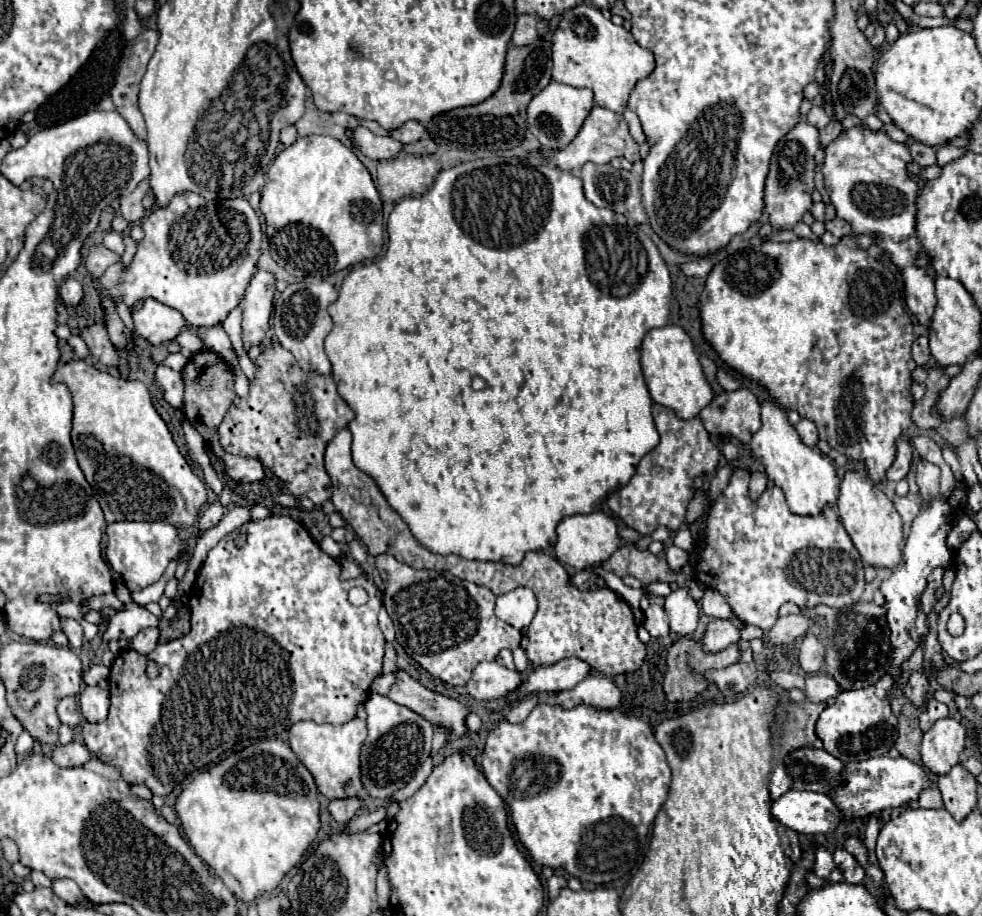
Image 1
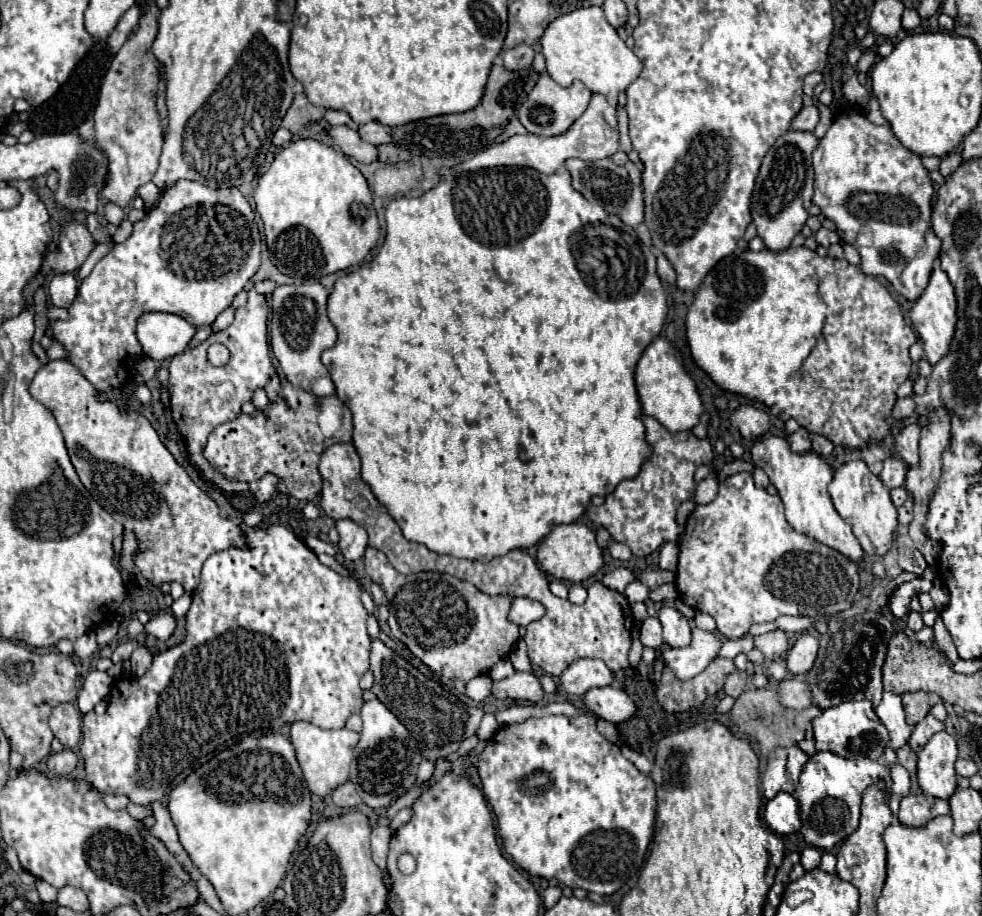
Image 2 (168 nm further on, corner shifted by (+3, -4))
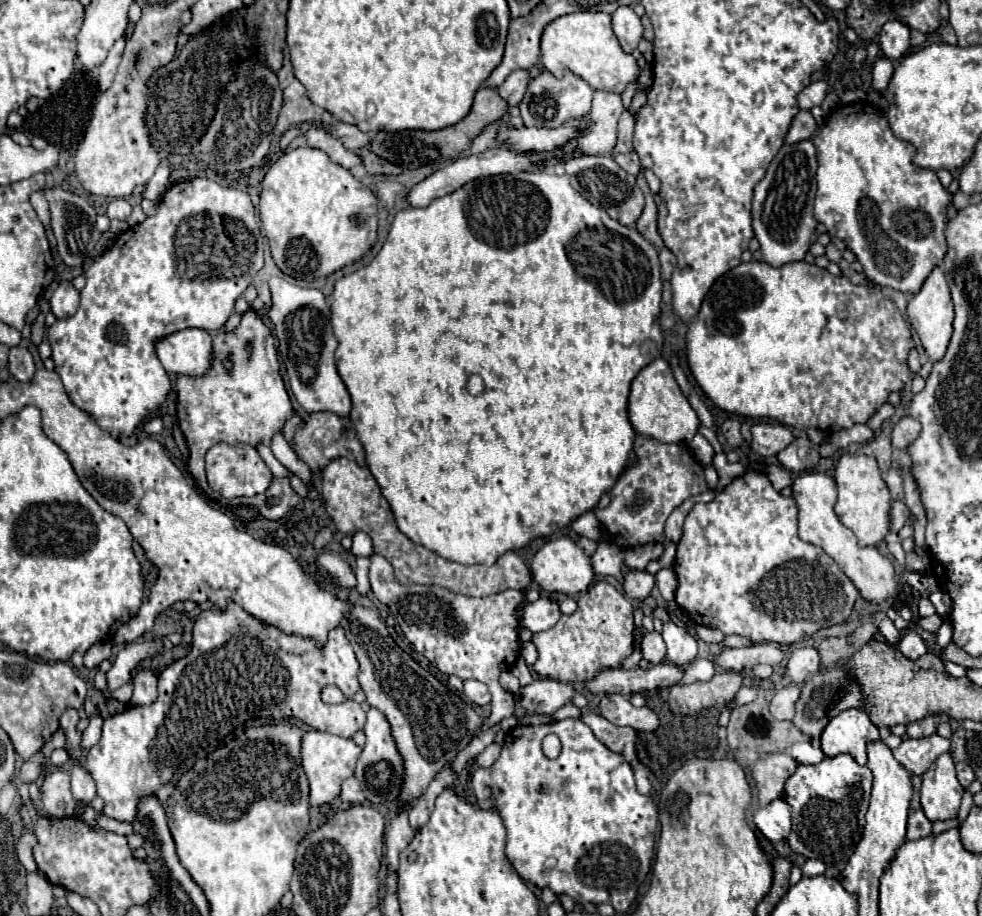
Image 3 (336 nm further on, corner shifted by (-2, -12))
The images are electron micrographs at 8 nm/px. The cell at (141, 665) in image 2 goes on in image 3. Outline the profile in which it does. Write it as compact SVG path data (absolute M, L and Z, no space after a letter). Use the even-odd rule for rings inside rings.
M138 670L132 684L134 684L134 694L130 698L130 706L146 706L158 698L156 676L152 670Z

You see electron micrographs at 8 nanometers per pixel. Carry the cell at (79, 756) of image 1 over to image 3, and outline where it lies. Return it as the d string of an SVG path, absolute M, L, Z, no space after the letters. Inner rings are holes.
M66 770L48 772L42 782L42 804L50 818L70 818L74 814L74 798L70 792L70 774Z

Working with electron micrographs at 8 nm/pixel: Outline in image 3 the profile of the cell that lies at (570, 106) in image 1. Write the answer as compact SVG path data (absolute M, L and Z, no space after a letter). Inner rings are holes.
M544 70L530 80L526 96L520 102L520 116L524 120L524 126L558 128L566 120L586 116L590 112L592 94L594 90L590 88L590 84L586 84L580 76L574 76L570 70L566 70L562 78L556 78L552 72Z

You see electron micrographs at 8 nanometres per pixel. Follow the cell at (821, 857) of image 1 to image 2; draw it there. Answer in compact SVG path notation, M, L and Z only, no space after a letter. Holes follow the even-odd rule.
M807 846L801 854L801 864L805 870L813 870L813 868L819 868L821 864L821 856L823 852L819 848L813 848L813 846Z

